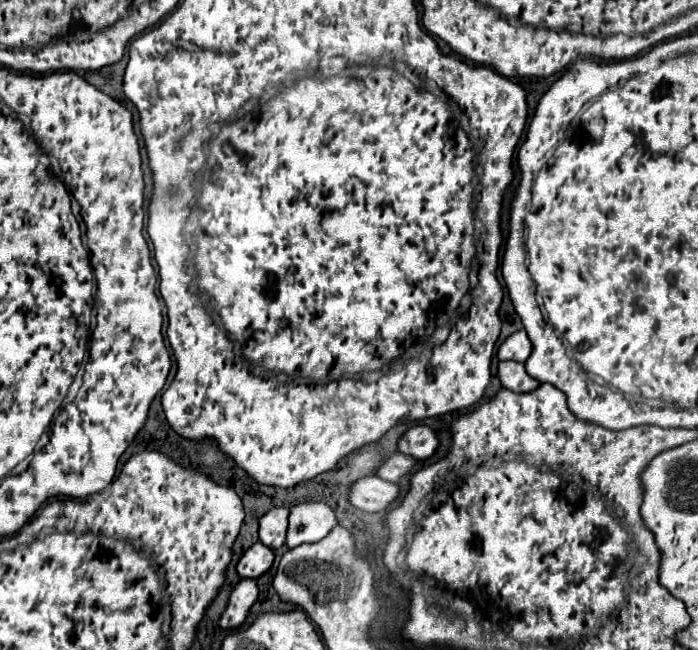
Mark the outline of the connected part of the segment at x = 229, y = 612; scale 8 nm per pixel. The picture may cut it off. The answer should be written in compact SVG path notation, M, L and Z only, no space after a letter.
M241 580L229 598L229 606L225 610L225 614L221 616L219 626L223 630L237 630L243 626L243 622L247 620L253 604L257 602L259 596L259 588L255 580Z

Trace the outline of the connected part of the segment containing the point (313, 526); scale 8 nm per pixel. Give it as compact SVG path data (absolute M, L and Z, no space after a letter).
M305 502L291 508L287 546L295 548L305 542L319 542L337 526L335 510L325 502Z

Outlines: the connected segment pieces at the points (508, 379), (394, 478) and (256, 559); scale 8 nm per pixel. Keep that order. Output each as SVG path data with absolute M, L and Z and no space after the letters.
M499 362L499 380L503 388L513 392L533 392L541 386L541 382L531 378L519 362Z
M393 454L391 458L387 458L387 462L377 470L379 478L387 480L387 482L399 482L401 476L409 474L413 464L417 460L413 456L407 456L407 454Z
M257 542L241 556L241 560L237 564L237 572L241 578L259 578L273 566L273 560L275 560L273 550L267 548L265 544Z

